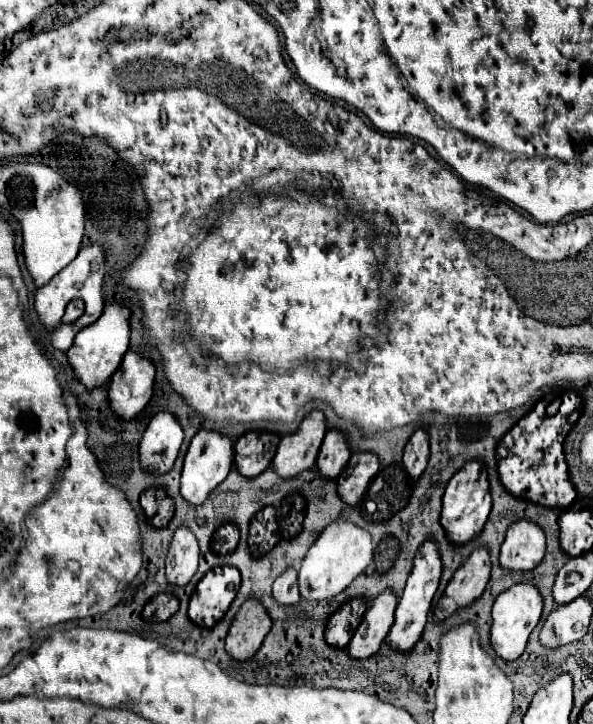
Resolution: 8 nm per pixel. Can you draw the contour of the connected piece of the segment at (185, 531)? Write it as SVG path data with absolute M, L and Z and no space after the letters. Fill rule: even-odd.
M185 525L177 527L169 553L167 553L167 579L175 585L187 585L187 581L197 571L197 559L199 559L199 543L193 531Z

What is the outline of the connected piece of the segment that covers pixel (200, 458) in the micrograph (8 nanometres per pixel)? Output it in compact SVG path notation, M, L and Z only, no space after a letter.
M207 429L197 431L197 435L189 443L189 449L185 455L185 465L183 465L183 475L181 475L181 495L189 503L199 505L201 501L205 501L209 491L213 491L229 475L229 471L233 467L233 453L235 453L233 445L235 445L235 441L223 433L207 431Z

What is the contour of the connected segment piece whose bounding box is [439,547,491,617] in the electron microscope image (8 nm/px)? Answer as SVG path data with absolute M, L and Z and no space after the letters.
M487 547L473 549L473 553L455 571L443 597L439 599L441 611L445 611L445 617L475 601L483 593L489 581L489 573L491 573L489 549Z

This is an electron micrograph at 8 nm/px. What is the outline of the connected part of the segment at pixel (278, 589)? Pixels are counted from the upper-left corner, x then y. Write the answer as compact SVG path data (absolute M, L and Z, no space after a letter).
M285 569L273 583L273 595L281 605L293 605L301 599L299 595L299 587L297 587L297 571L293 569Z

